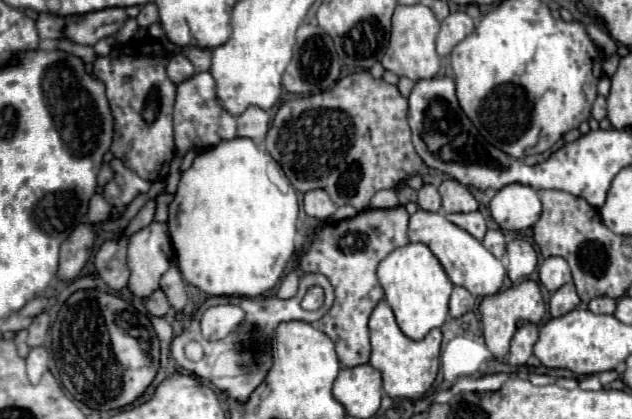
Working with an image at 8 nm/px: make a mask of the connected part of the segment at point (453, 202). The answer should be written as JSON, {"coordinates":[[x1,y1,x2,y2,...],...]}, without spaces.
{"coordinates":[[443,180,439,186,439,194,443,200,443,210,447,214,451,214,451,212,475,212,479,206,475,196,465,186,461,186,457,180]]}

